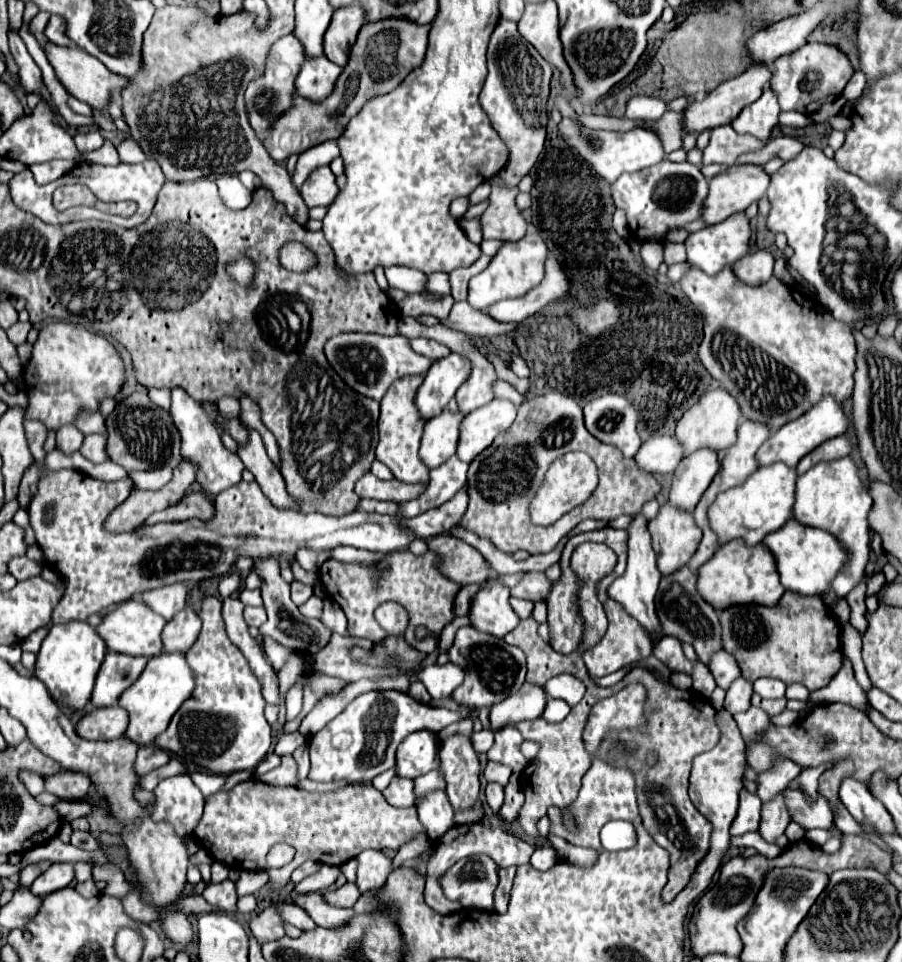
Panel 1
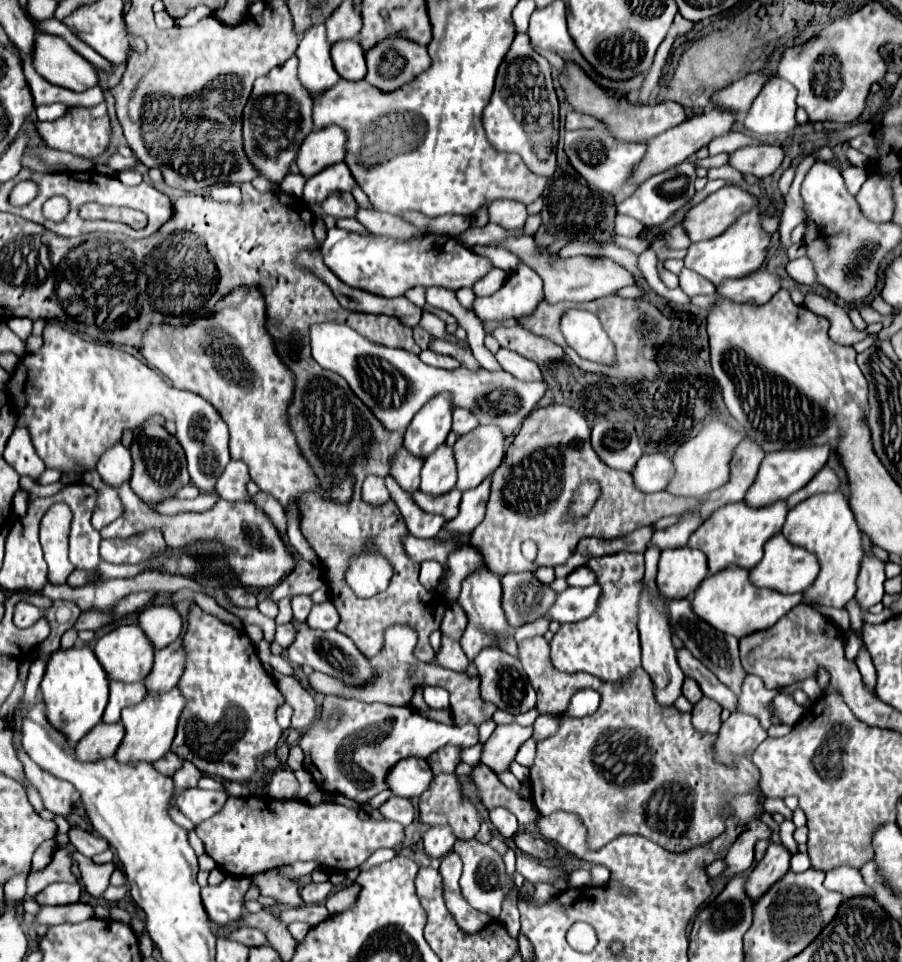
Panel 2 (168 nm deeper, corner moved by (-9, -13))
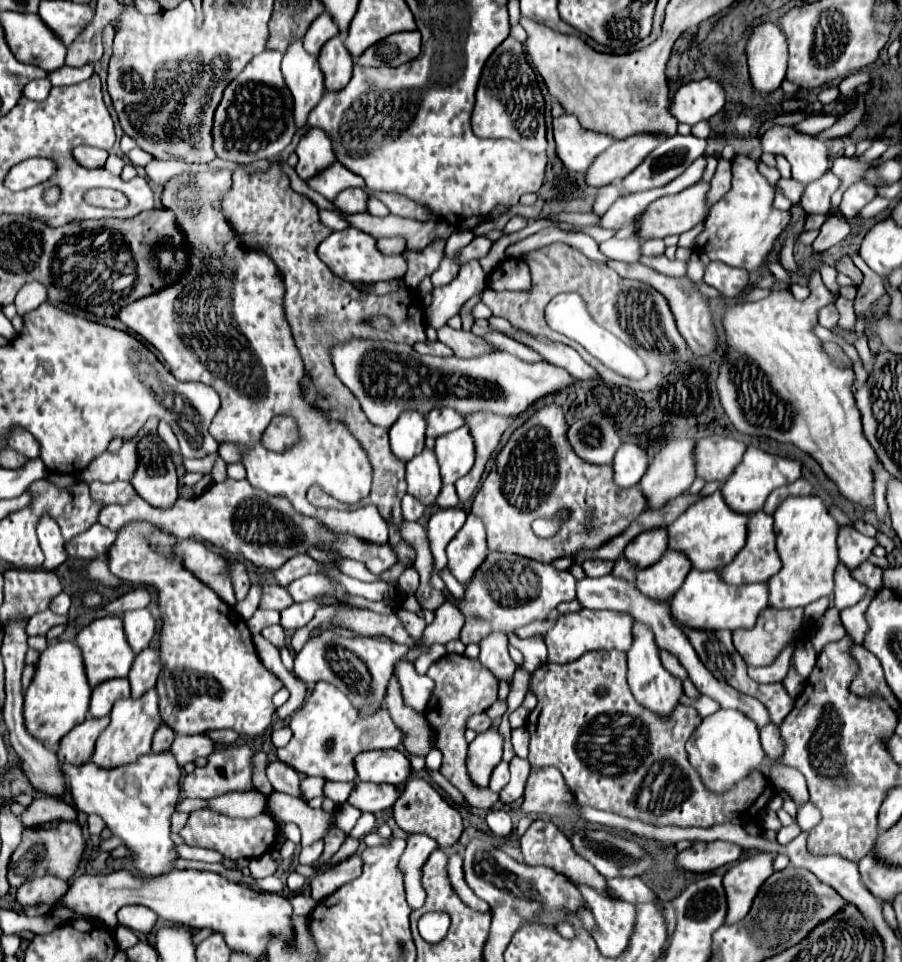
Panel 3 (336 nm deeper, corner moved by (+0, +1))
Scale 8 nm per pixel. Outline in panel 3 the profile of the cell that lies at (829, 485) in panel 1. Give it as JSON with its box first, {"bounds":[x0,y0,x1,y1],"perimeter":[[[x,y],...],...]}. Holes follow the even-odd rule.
{"bounds":[769,496,839,608],"perimeter":[[[789,496],[785,498],[773,514],[777,550],[783,560],[783,570],[771,578],[769,584],[769,602],[775,608],[797,608],[807,606],[821,596],[833,594],[835,570],[839,566],[837,556],[837,534],[839,524],[829,514],[829,506],[815,496]]]}

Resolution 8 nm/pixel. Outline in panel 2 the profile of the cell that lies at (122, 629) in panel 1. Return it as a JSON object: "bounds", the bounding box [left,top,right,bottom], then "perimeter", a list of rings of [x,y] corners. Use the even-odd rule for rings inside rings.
{"bounds":[94,624,154,684],"perimeter":[[[136,624],[118,626],[112,632],[98,638],[94,644],[94,654],[110,680],[120,680],[126,684],[142,682],[148,676],[148,672],[152,670],[152,662],[154,662],[154,648],[148,642],[148,638],[144,636],[144,632],[140,630],[140,626],[136,626]]]}

